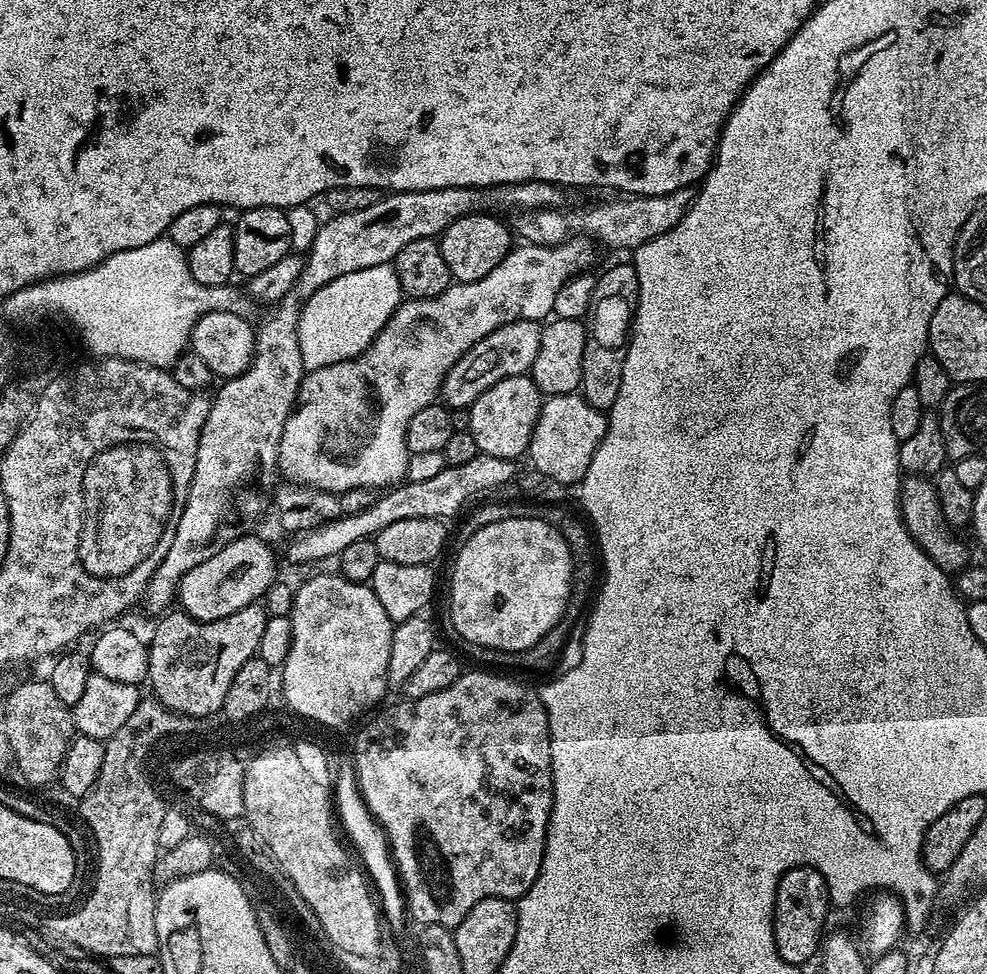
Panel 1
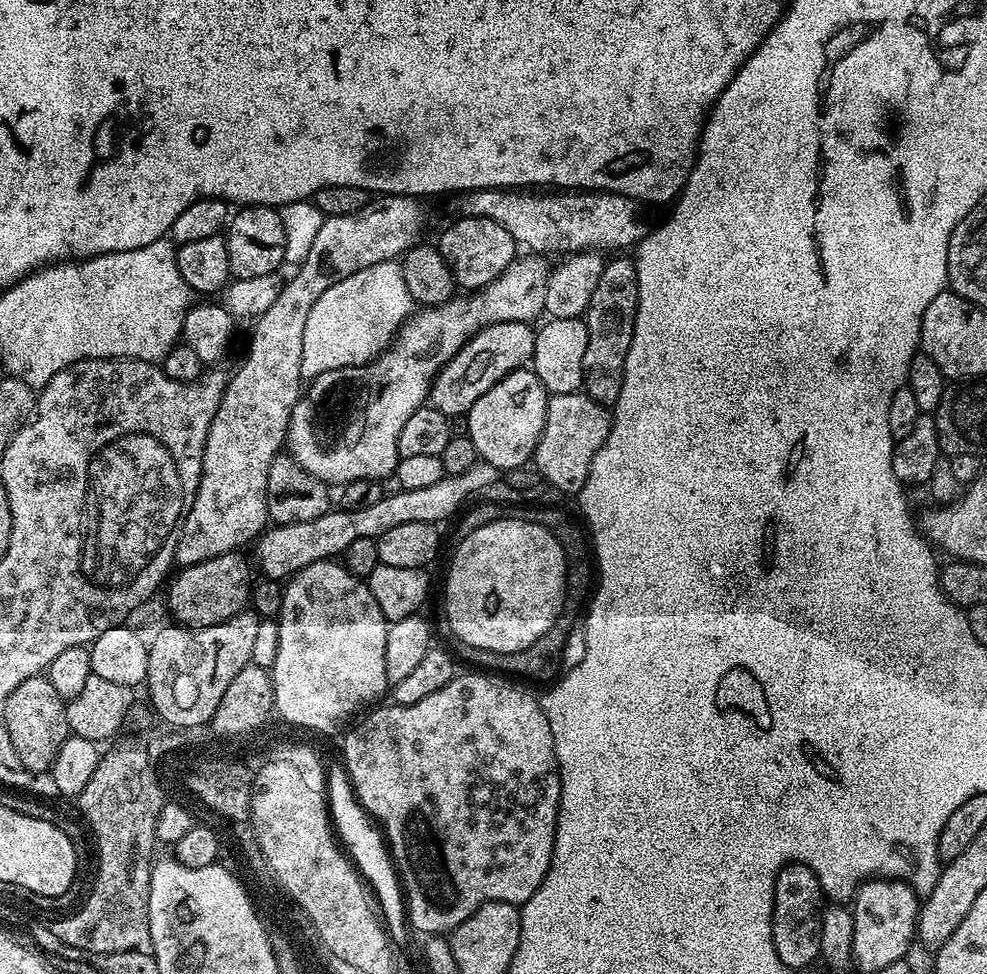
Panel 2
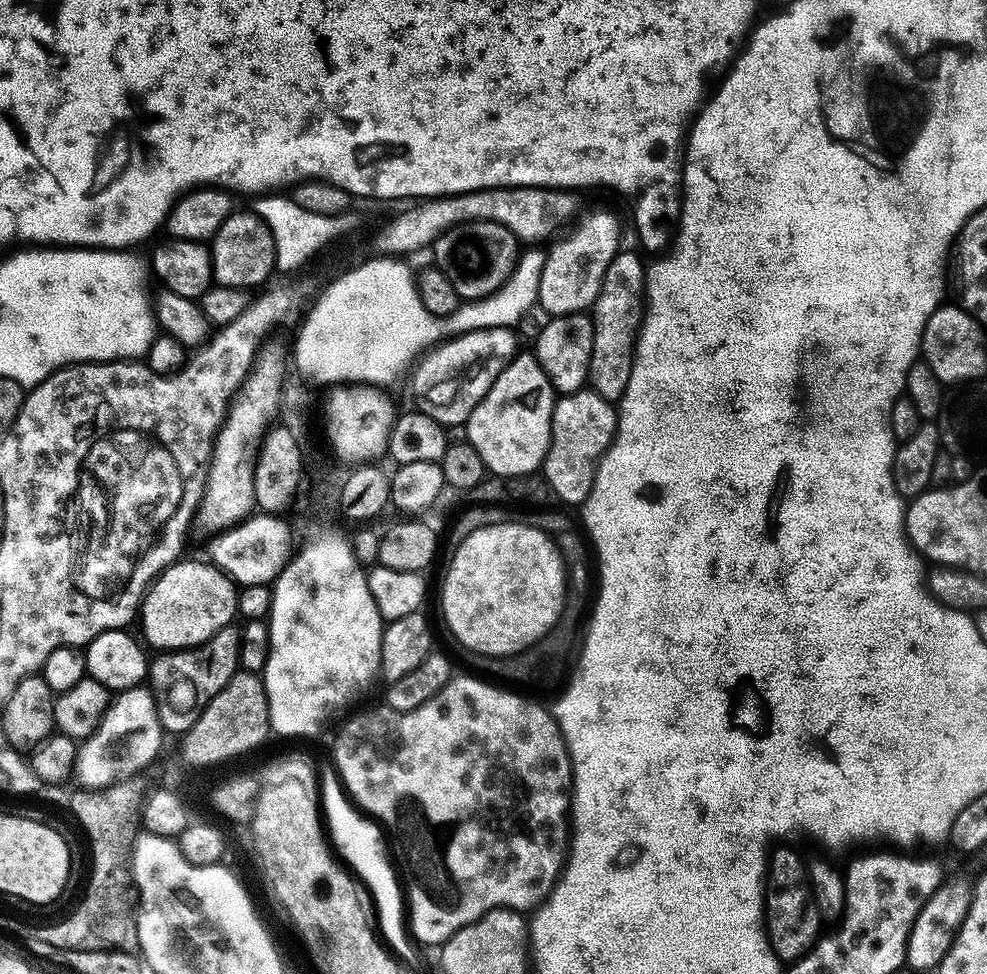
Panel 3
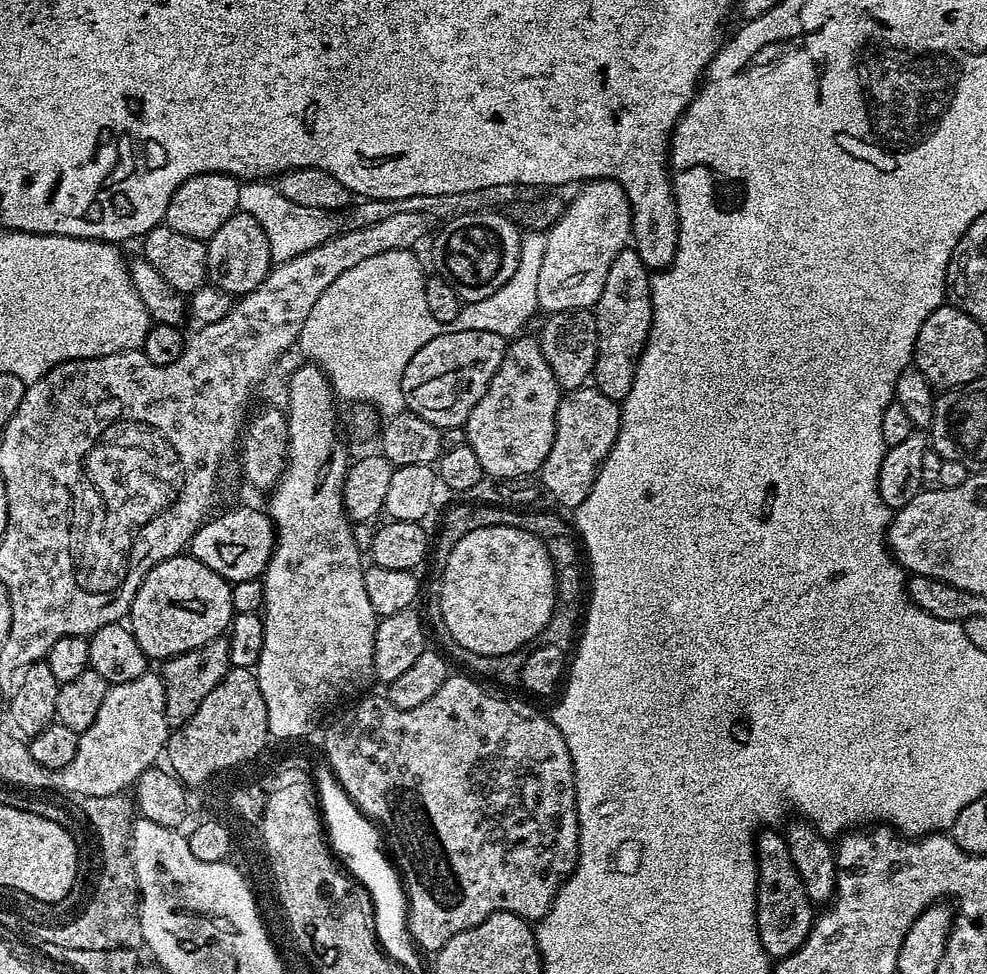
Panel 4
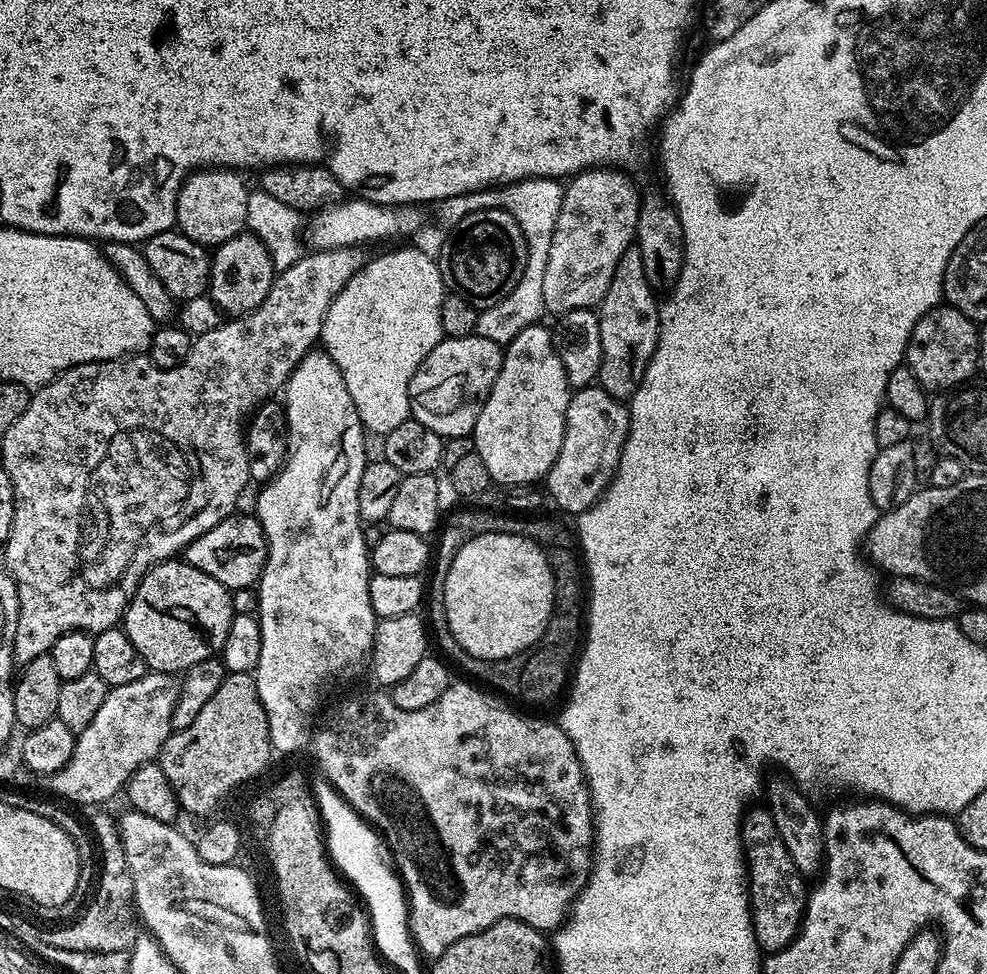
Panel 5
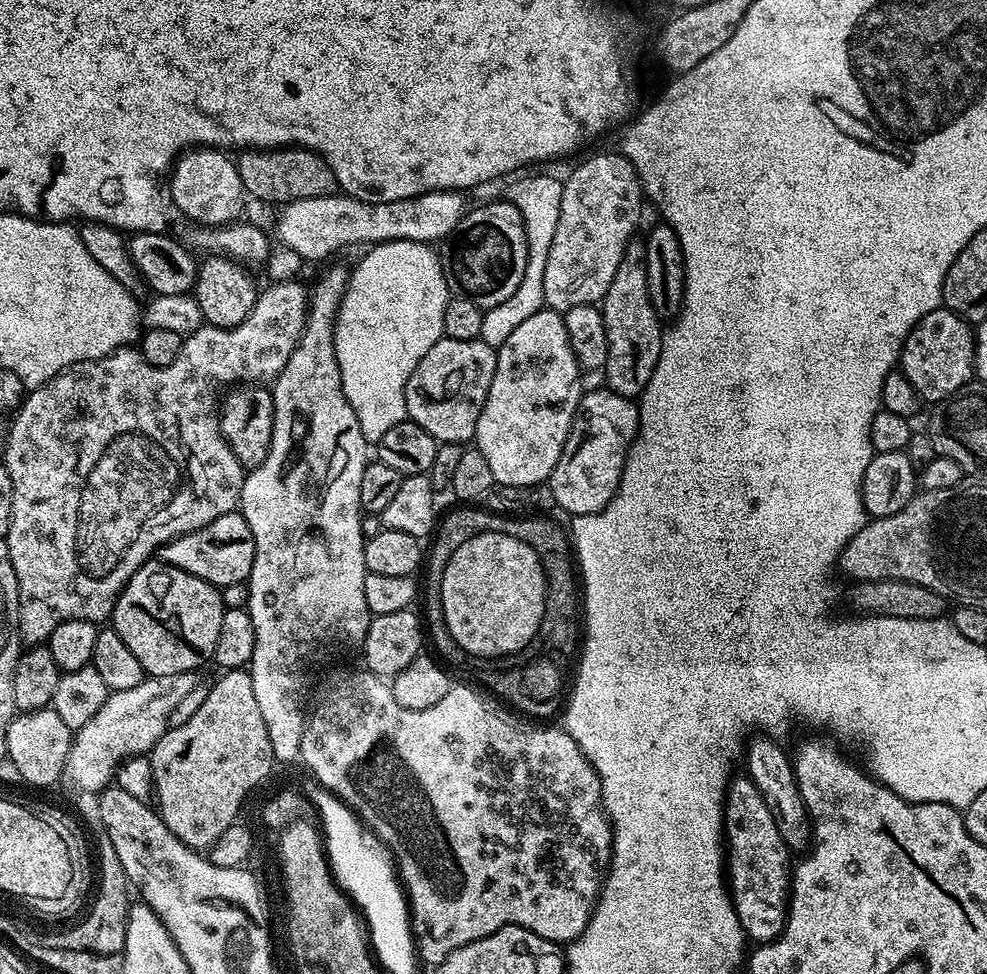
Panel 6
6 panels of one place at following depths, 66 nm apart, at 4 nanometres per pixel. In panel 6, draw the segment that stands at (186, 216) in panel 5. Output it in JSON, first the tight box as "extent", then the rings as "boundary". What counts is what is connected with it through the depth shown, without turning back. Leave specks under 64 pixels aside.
{"extent":[170,146,246,227],"boundary":[[[196,146],[185,151],[171,169],[170,185],[174,202],[182,214],[195,224],[222,227],[239,221],[245,211],[246,193],[236,169],[236,161],[227,151],[219,148]]]}

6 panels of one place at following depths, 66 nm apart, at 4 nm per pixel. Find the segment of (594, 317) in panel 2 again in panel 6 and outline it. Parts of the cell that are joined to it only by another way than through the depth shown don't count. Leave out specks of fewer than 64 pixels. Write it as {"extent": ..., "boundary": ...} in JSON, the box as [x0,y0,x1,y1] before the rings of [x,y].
{"extent":[602,238,662,398],"boundary":[[[634,238],[626,246],[622,262],[618,262],[618,270],[614,273],[614,282],[610,282],[610,290],[606,290],[604,295],[602,311],[608,343],[602,376],[608,379],[605,381],[612,391],[629,398],[639,397],[646,382],[650,382],[650,374],[654,374],[662,339],[662,321],[657,316],[648,293],[643,239]]]}

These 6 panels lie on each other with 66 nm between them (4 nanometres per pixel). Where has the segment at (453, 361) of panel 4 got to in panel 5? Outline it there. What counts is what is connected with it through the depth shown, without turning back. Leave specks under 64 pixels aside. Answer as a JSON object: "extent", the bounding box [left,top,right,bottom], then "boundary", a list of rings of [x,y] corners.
{"extent":[408,334,504,438],"boundary":[[[468,334],[449,335],[452,336],[449,340],[448,337],[441,339],[439,344],[429,349],[413,369],[408,382],[408,411],[411,419],[422,422],[422,426],[434,430],[442,438],[464,438],[471,433],[474,412],[473,409],[468,409],[468,404],[475,405],[477,401],[488,395],[504,361],[501,345],[477,334],[464,335]]]}

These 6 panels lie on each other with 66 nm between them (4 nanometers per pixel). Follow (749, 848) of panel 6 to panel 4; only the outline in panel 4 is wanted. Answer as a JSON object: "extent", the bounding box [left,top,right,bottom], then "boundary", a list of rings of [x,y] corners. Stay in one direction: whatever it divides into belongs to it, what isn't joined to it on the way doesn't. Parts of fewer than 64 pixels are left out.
{"extent":[756,830,814,958],"boundary":[[[776,830],[761,831],[756,837],[756,925],[764,953],[769,958],[783,958],[794,954],[802,946],[802,942],[806,942],[813,919],[814,905],[806,894],[806,886],[798,874],[798,866],[794,866],[794,858],[790,858],[790,850],[783,835]]]}

